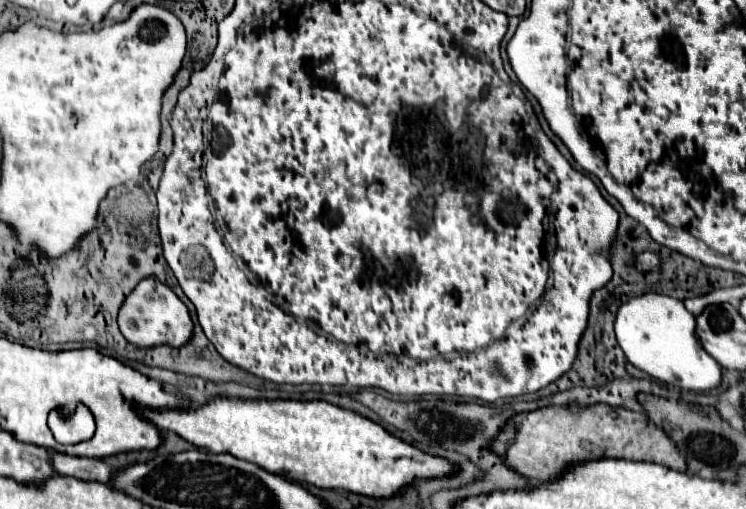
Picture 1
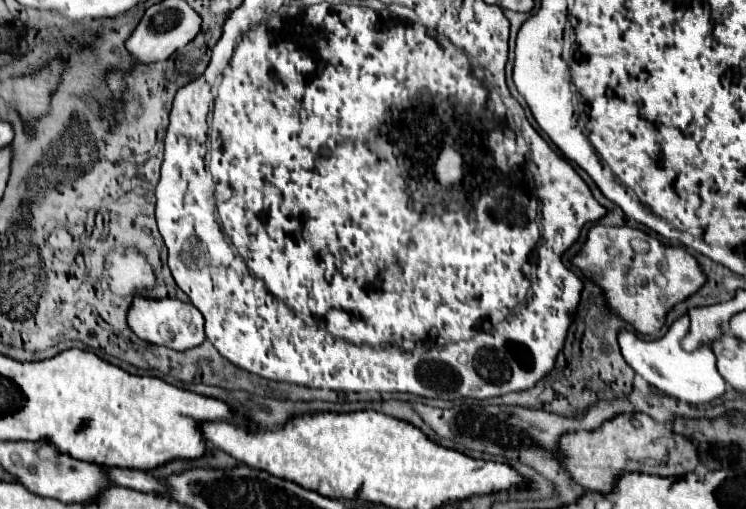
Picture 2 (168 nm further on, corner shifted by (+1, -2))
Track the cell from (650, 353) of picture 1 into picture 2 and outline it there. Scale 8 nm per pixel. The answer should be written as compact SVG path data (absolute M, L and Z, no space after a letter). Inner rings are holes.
M683 314L669 326L667 334L657 340L645 340L627 328L619 330L617 340L619 340L625 362L659 392L689 404L705 404L705 402L711 402L713 398L719 398L725 392L725 382L723 382L723 376L717 372L715 354L709 346L703 344L693 352L683 350L681 340L687 334L689 334L689 316Z

